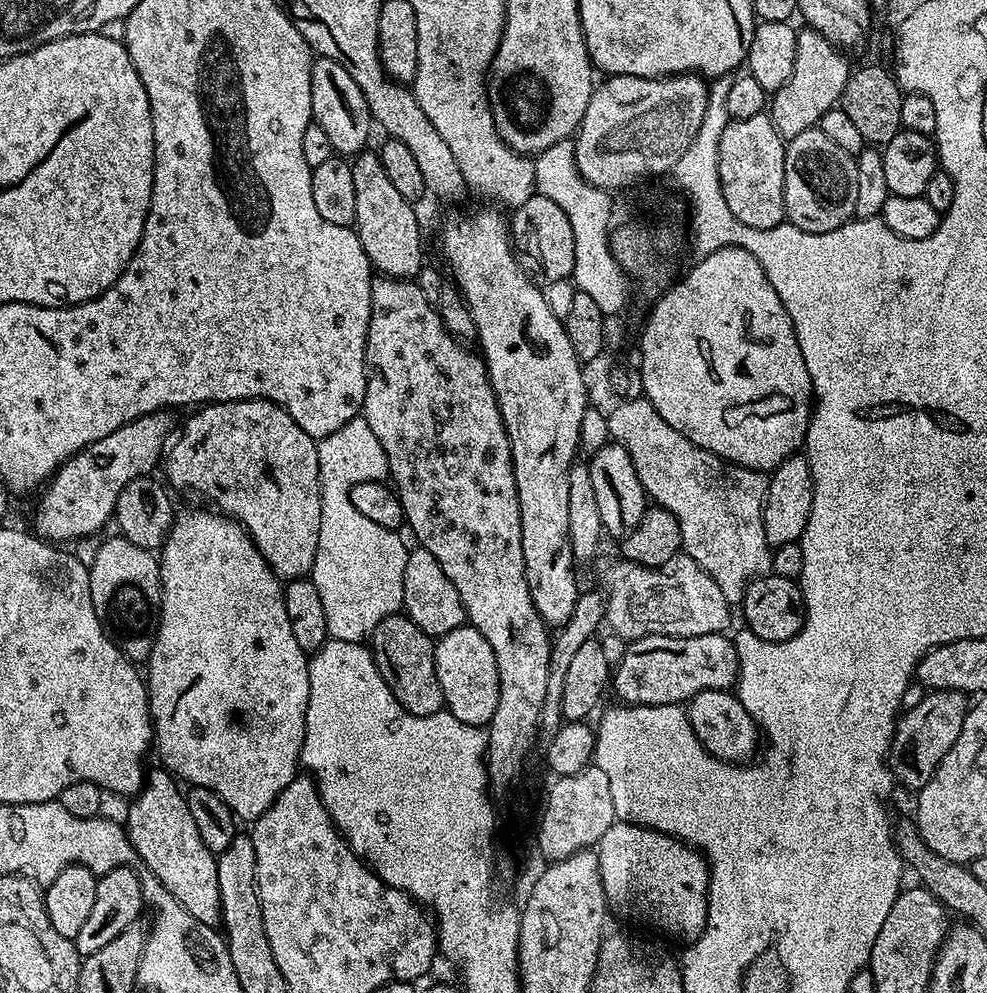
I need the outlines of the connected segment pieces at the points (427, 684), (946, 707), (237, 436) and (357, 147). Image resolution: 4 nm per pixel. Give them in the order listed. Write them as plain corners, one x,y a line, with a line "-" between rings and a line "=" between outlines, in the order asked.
406,614
388,616
372,631
370,637
372,657
378,666
378,674
390,686
394,698
410,714
429,716
444,708
442,686
438,686
438,674
434,666
436,645
433,637
426,635
=
932,690
922,698
922,702
918,702
918,706
914,706
914,710
904,712
897,719
896,732
892,736
890,767
893,777
913,790
924,788
934,770
938,770
942,758
950,754
950,746
958,742
969,707
970,700
965,693
=
231,400
221,404
211,403
197,407
193,412
196,413
185,422
180,437
178,437
178,432
163,457
162,469
164,468
165,474
168,475
169,481
167,480
167,483
173,489
175,489
174,487
193,488
198,495
205,496
212,504
217,504
217,506
212,506
219,509
221,513
227,514
231,519
239,520
241,526
252,537
257,550
262,554
262,558
266,558
266,562
272,567
272,573
279,576
281,581
287,582
307,577
311,573
314,558
318,554
318,526
322,518
322,494
320,493
320,475
318,474
318,441
310,434
306,434
306,430
302,430
302,426
298,426
298,422
294,422
294,418
290,418
290,414
286,410
282,410
282,406
278,406
269,400
=
325,56
313,59
310,70
310,106
313,121
326,130
333,153
355,158
369,147
372,128
374,132
372,111
368,109
362,90
358,90
358,82
350,78
350,70
346,70
342,62
334,62
334,58

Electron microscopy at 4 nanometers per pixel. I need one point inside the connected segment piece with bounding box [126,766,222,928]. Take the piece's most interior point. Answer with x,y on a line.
160,828

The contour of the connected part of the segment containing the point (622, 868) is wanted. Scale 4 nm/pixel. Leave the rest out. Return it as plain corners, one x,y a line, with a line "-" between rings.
617,822
602,834
594,851
602,874
602,890
615,915
617,912
653,924
658,931
684,940
685,945
693,944
702,935
708,921
710,865
697,849
642,824

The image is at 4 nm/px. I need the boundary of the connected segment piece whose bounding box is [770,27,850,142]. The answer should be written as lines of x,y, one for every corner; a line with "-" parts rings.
810,27
797,31
794,70
784,85
770,96
770,115
785,142
798,138
802,130
817,127
822,114
839,105
840,95
850,75
848,60
844,56
847,55
821,32

